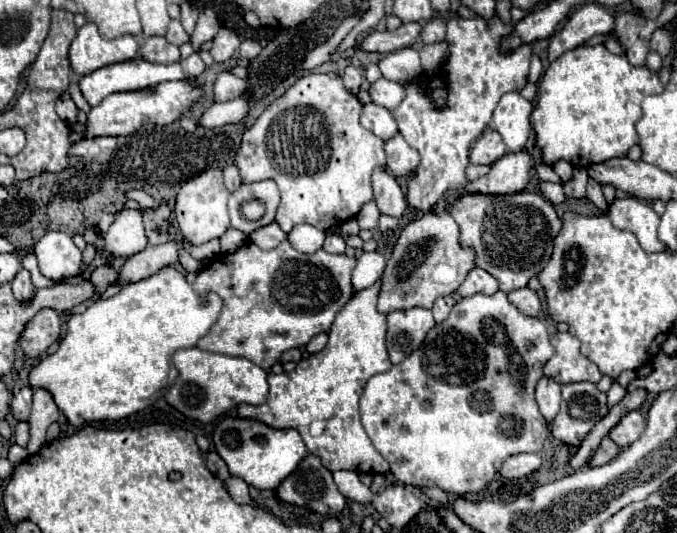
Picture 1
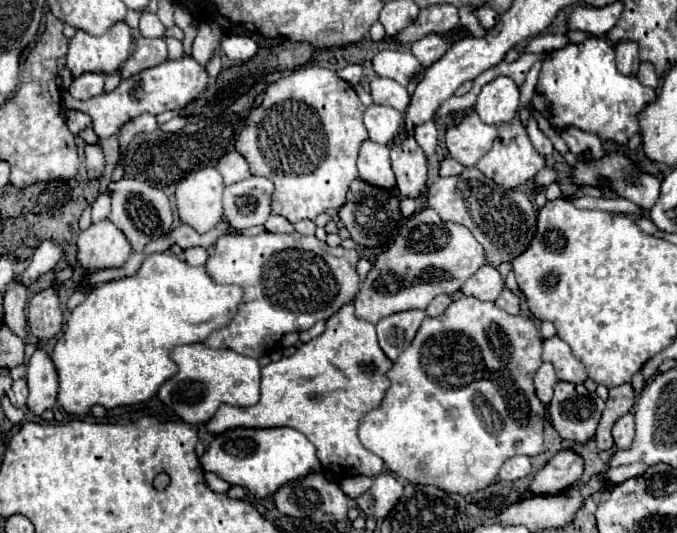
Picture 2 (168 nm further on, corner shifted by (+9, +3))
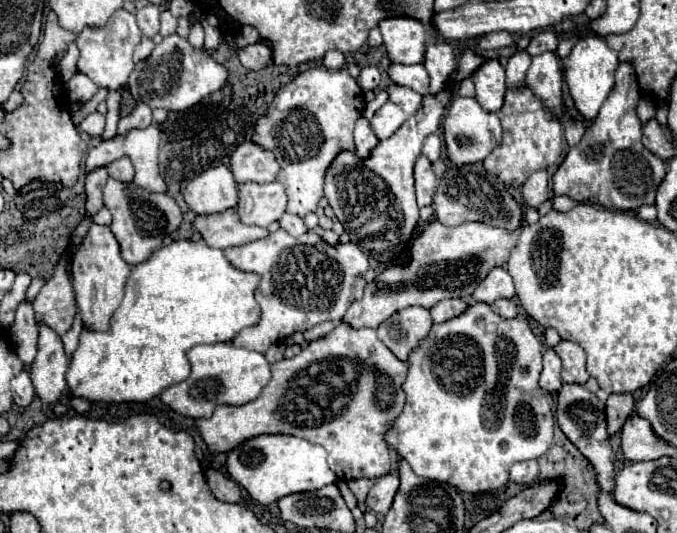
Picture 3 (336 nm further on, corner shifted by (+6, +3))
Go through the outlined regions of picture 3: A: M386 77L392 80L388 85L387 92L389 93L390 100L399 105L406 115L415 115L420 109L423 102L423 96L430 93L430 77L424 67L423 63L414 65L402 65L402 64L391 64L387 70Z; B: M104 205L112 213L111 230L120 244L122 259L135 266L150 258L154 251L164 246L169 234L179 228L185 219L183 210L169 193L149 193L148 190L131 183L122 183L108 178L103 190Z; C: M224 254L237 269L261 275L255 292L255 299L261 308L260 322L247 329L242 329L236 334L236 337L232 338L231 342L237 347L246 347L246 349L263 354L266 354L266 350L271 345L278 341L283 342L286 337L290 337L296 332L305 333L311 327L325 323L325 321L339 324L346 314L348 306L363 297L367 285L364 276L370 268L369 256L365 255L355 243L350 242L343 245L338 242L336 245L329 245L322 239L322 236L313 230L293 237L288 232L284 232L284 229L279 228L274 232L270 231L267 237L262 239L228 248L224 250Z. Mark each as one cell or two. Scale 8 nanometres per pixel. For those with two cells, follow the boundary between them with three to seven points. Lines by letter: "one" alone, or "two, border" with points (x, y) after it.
A: two, border (390, 83), (412, 88), (422, 96)
B: one
C: one

